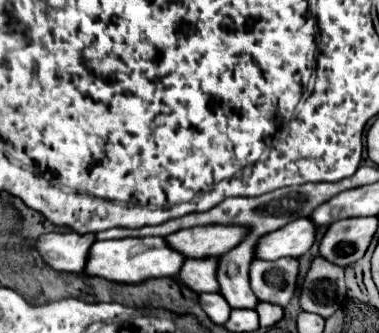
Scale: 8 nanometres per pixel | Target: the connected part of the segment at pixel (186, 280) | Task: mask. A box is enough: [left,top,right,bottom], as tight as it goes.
[173,258,217,294]

